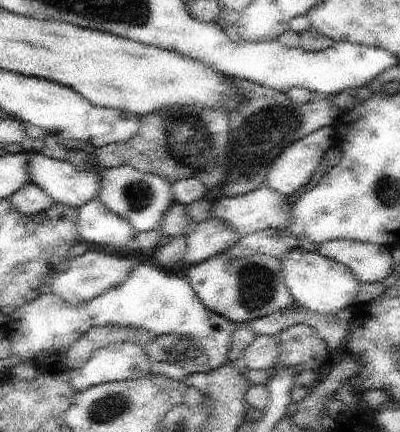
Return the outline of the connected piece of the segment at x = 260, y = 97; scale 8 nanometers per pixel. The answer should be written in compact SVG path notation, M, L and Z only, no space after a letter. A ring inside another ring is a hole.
M232 78L231 83L237 86L241 94L240 103L227 111L230 117L230 141L227 155L230 157L226 181L219 188L208 190L198 201L186 205L187 214L200 223L211 216L213 202L220 198L233 198L255 190L266 188L269 167L273 161L289 146L299 139L305 138L316 130L333 126L341 114L340 109L332 102L332 97L315 93L305 104L297 104L286 92L270 86L254 83L250 80Z

